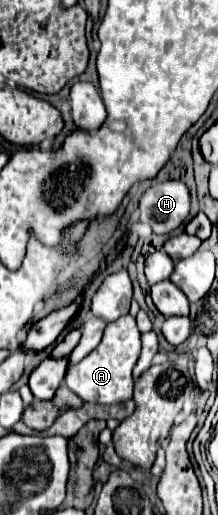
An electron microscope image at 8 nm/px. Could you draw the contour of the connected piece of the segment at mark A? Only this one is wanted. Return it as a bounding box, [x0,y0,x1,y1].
[64,314,140,404]

